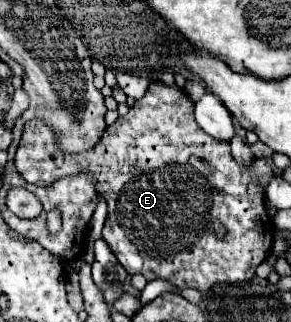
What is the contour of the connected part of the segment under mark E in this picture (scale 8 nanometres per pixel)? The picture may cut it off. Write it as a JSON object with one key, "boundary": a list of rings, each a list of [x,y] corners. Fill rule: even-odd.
{"boundary":[[[150,83],[146,95],[136,101],[128,115],[106,127],[100,143],[84,153],[62,153],[58,135],[44,121],[32,119],[24,125],[16,155],[18,173],[34,185],[52,185],[64,175],[74,173],[88,173],[92,177],[98,195],[106,199],[108,205],[102,239],[130,275],[134,275],[136,265],[140,265],[140,273],[148,281],[168,279],[180,289],[192,287],[208,291],[216,283],[240,283],[252,279],[256,267],[272,252],[275,229],[264,205],[264,189],[274,177],[272,169],[264,159],[256,159],[252,167],[240,167],[232,159],[228,143],[216,141],[198,127],[192,99],[176,85],[168,87]],[[216,219],[228,229],[224,239],[216,239],[214,235],[212,223]]]}

